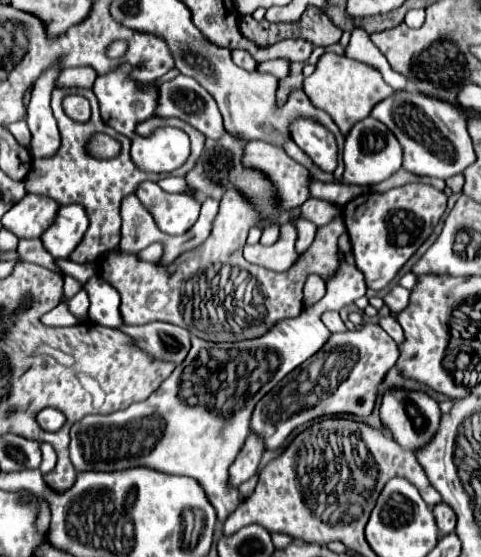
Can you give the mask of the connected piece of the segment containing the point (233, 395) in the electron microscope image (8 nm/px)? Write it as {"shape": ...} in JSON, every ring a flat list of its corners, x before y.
{"shape":[[341,262,339,272,331,278,331,286,327,286,327,294,321,302,311,308,305,308,295,318,279,320,267,334,255,340,243,340,235,344,213,344,201,338,191,338,191,350,187,358,173,370,173,374,143,402,135,402,125,410,101,416,89,414,71,426,71,462,77,472,99,470,99,472,115,472,127,470,135,466,149,466,151,470,159,470,165,474,179,474,191,476,201,482,211,506,217,512,217,520,225,522,229,514,237,510,241,504,239,488,231,488,227,482,227,468,237,458,245,438,251,432,251,414,255,404,275,388,291,370,303,364,309,356,313,356,331,336,327,326,321,322,321,314,325,310,341,310,343,307,355,302,357,298,365,296,365,280,363,274,347,264]]}

